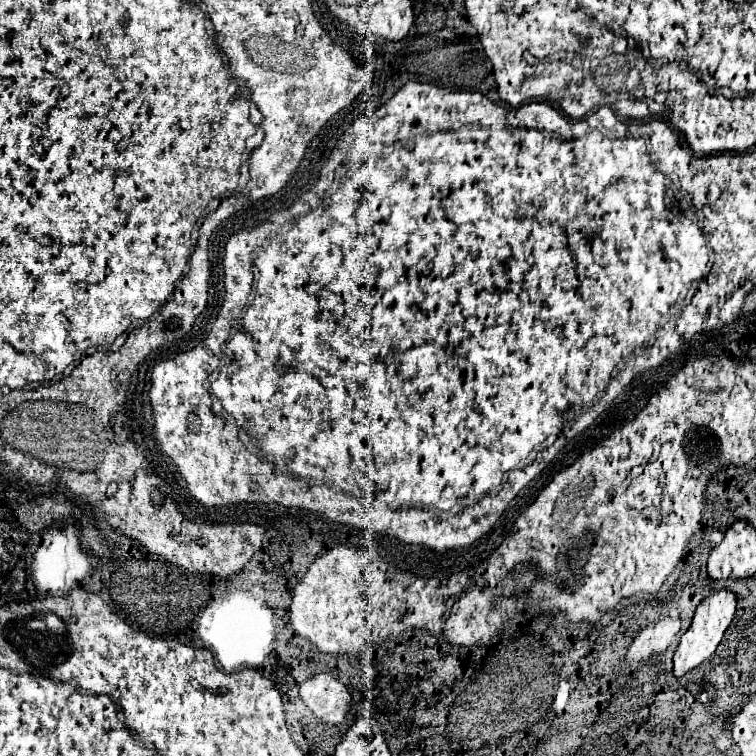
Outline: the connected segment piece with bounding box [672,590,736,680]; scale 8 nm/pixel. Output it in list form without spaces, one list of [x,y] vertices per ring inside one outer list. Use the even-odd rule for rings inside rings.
[[[730,590],[714,592],[714,594],[710,594],[708,598],[704,598],[700,602],[700,606],[696,608],[694,620],[692,620],[690,628],[682,634],[680,646],[678,646],[678,650],[674,654],[674,672],[672,674],[674,674],[676,680],[686,676],[690,670],[700,666],[704,660],[708,660],[716,652],[726,628],[730,626],[730,622],[734,618],[734,612],[736,612],[736,594],[730,592]]]

